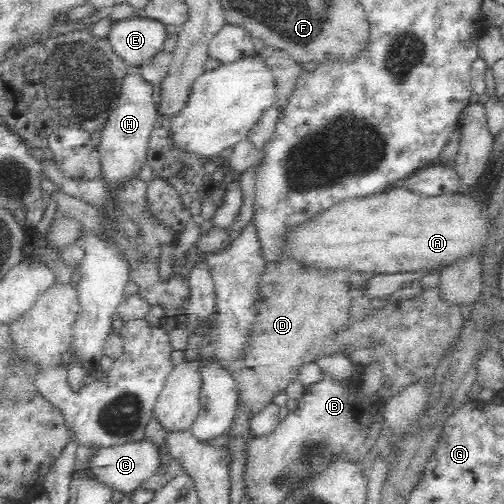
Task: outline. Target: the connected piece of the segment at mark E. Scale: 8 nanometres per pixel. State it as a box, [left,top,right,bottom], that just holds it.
[108,17,166,66]

